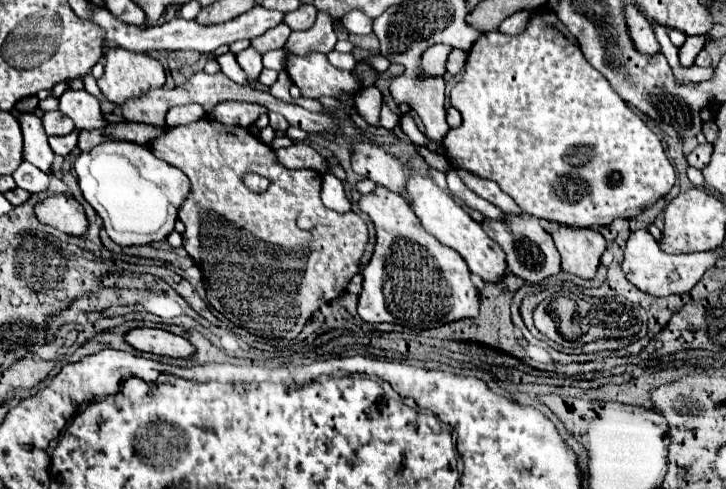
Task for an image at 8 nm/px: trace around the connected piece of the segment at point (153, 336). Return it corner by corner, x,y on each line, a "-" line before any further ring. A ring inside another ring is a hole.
137,327
125,333
125,341
139,351
149,351
165,357
191,357
195,353
189,341
163,329

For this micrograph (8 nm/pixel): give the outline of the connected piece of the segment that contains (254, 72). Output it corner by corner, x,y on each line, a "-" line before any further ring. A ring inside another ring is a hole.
253,47
237,53
237,63
241,65
241,69
245,71
247,75
247,85
262,91
269,91
269,88
259,83
259,73
263,69
263,63
261,63
261,53

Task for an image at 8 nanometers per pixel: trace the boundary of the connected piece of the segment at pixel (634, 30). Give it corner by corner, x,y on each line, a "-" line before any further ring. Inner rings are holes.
633,5
631,9
625,13
627,23
629,23
629,31
631,31
631,39
635,43
635,47
647,55
653,55
659,51
659,43
653,35
653,29
651,29
651,23
645,19
645,15
641,15

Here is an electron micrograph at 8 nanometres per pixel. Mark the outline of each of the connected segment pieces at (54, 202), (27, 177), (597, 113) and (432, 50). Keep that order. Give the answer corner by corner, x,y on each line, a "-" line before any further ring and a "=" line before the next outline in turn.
49,195
35,205
35,215
41,223
47,223
67,235
83,235
87,219
81,203
69,195
=
23,161
19,165
19,169
13,173
13,179
15,179
17,187
21,187
29,193
45,191
47,185
49,185
49,175
43,173
41,169
37,169
35,165
31,165
29,161
=
541,7
539,11
533,11
531,19
527,21
525,29
517,35
505,35
505,33
483,33
475,45
469,49
467,55
467,63
463,69
463,77
461,81
457,81
457,85
451,89
451,103
453,107
461,113
463,123
457,129
451,129
445,139
445,157
449,159
449,163
453,167
461,167
467,169
479,177
485,179
493,179
495,183
499,183
499,187
513,197
513,201
521,207
523,213
533,215
537,219
551,219
563,225
573,225
573,227
603,227
613,223
615,219
631,219
635,215
639,215
641,211
649,209
651,205
655,205
661,197
665,197
673,183
675,183
675,171
673,165
669,163
659,137
627,107
627,103
613,91
613,87
607,83
607,79
595,71
589,61
583,57
577,41
569,35
569,31
565,29
565,25
561,25
561,21
555,17
555,13
551,9
=
433,45
429,47
423,57
421,57
421,75
423,77
435,77
435,75
445,75
445,61
449,55
451,47
449,45

